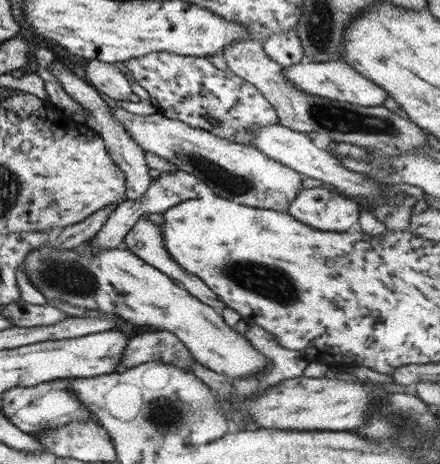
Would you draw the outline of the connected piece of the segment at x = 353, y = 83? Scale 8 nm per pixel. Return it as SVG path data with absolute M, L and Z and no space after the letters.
M341 60L327 62L304 62L283 67L283 75L299 88L299 91L305 91L309 95L317 95L327 99L333 99L361 105L364 107L379 106L387 98L387 92L377 84L371 83L371 80L365 79L363 75Z

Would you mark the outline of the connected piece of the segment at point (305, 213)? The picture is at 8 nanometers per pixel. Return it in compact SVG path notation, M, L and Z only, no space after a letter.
M318 185L301 189L295 195L295 200L289 202L286 210L286 214L291 214L295 220L311 228L335 232L343 232L351 224L357 223L359 214L356 200Z

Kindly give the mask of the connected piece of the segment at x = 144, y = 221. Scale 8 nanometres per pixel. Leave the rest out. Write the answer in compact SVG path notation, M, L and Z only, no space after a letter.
M141 214L135 225L127 232L123 238L123 244L128 252L135 254L155 268L165 274L171 281L177 283L181 288L200 300L211 308L221 311L226 305L219 300L214 292L199 278L191 276L179 268L177 263L169 257L164 248L161 228L158 228L147 219L148 214Z

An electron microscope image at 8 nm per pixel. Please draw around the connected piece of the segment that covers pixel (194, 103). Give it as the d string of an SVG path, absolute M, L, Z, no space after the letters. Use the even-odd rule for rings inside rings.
M149 52L145 56L126 60L123 65L129 70L135 82L157 102L161 116L179 120L191 128L201 128L223 140L253 147L249 133L251 126L261 128L278 123L275 109L253 84L235 76L228 69L217 69L207 57ZM211 118L218 123L210 124Z

